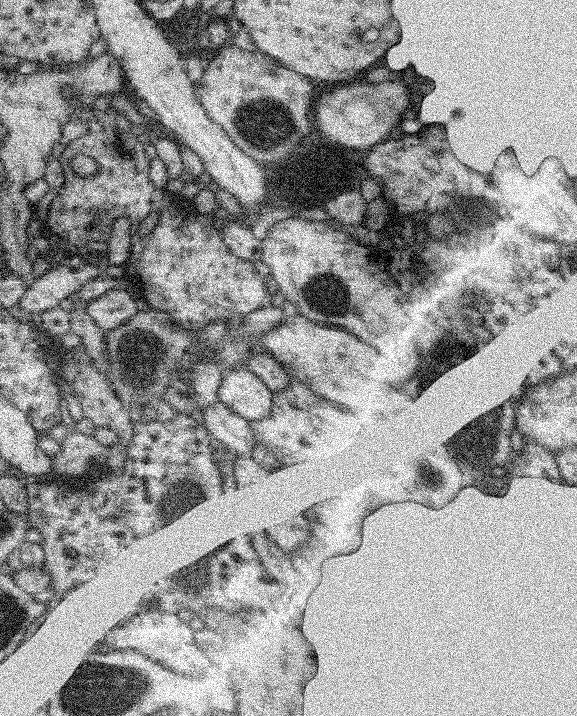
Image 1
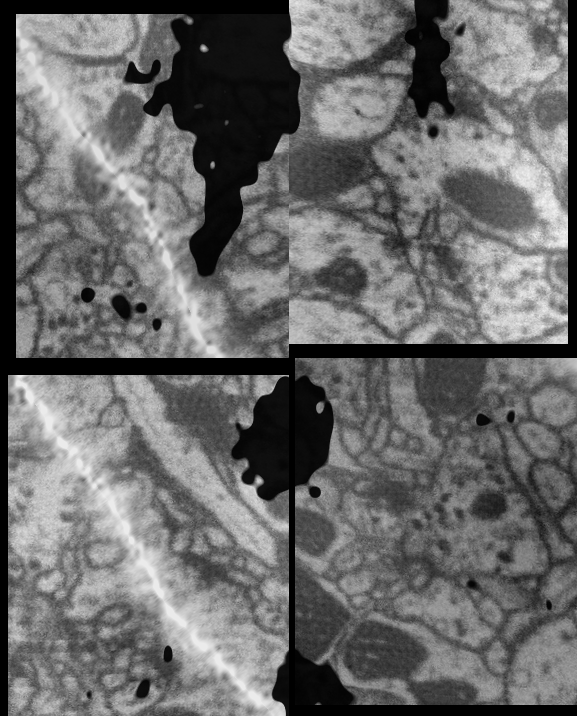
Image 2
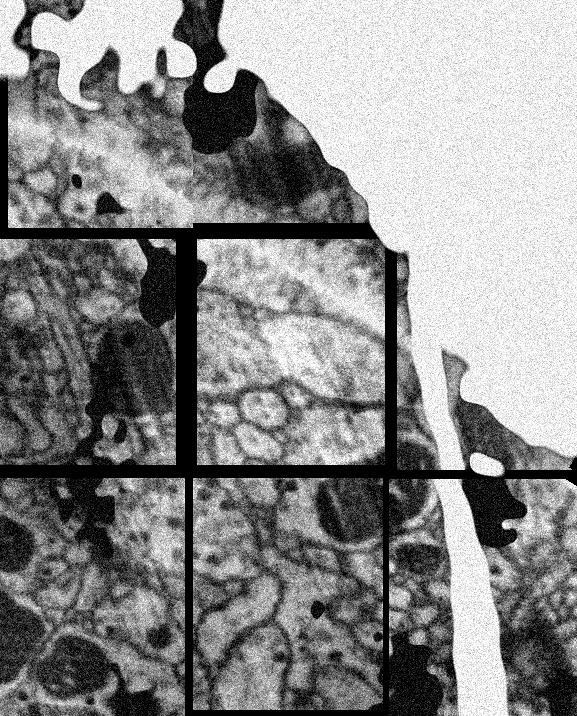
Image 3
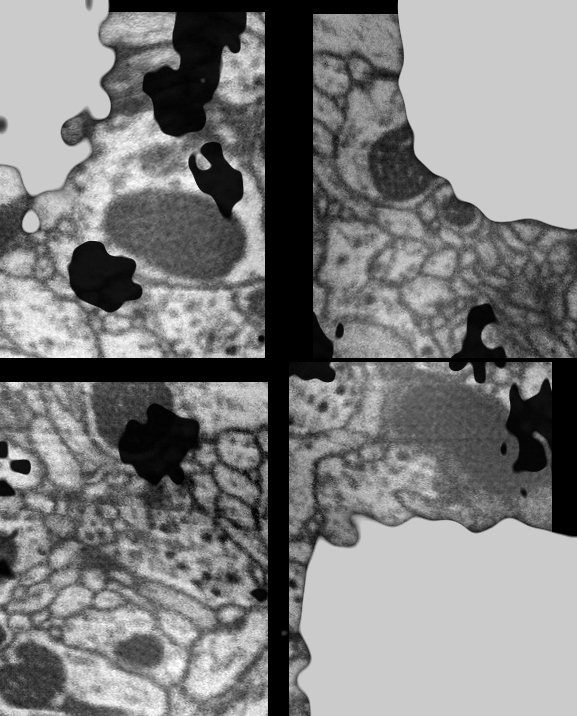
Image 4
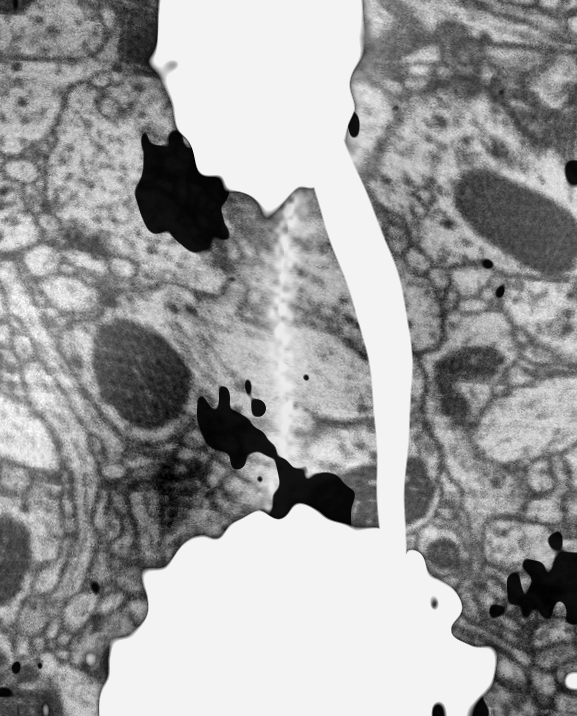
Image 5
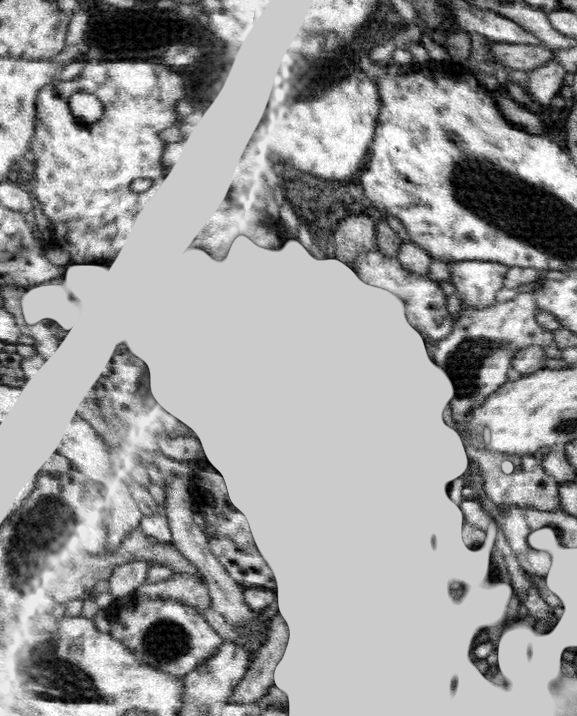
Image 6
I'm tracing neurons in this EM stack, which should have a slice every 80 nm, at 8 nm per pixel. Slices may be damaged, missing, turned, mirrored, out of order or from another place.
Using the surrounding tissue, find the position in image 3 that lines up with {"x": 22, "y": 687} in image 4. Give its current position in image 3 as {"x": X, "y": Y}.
{"x": 60, "y": 680}

